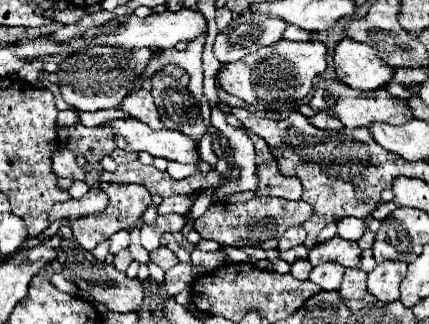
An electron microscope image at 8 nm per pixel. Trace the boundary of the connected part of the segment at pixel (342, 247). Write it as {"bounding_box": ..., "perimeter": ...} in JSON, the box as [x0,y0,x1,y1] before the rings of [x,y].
{"bounding_box":[307,235,361,267],"perimeter":[[[337,235],[329,241],[315,245],[309,251],[307,259],[311,265],[319,265],[325,261],[337,261],[343,267],[359,267],[359,255],[361,255],[361,249],[357,247],[355,241],[347,241]]]}

